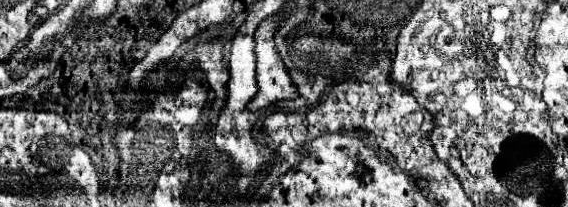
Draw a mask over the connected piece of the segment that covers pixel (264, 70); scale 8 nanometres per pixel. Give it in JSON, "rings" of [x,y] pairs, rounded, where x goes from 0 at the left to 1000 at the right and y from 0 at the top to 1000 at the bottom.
{"rings":[[[488,82],[463,101],[449,159],[451,382],[456,449],[452,449],[449,488],[442,498],[442,527],[456,527],[488,478],[509,478],[509,469],[523,459],[523,440],[512,401],[512,372],[509,372],[505,333],[498,324],[498,295],[488,266],[488,237],[481,208],[481,159],[488,140],[488,101],[491,101]]]}

